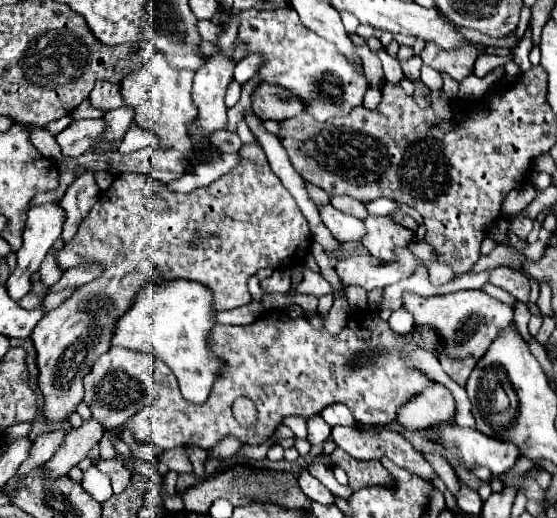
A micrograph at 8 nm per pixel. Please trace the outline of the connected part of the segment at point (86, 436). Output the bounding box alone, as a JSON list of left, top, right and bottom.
[42,420,104,480]

